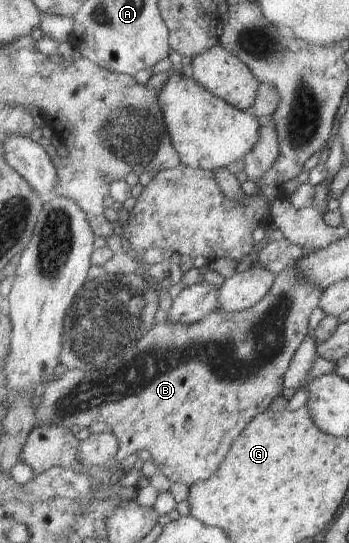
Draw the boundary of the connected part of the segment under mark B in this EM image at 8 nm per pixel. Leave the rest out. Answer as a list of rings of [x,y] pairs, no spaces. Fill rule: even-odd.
[[[295,262],[288,265],[288,269],[284,269],[278,277],[275,277],[275,283],[270,293],[250,309],[236,311],[236,313],[215,310],[204,321],[194,323],[194,325],[170,323],[170,321],[166,320],[155,324],[152,330],[148,331],[148,334],[138,343],[138,347],[134,349],[134,352],[131,355],[126,355],[122,362],[116,366],[92,372],[69,370],[61,378],[48,383],[42,395],[42,402],[37,407],[37,424],[58,424],[67,428],[77,424],[80,429],[89,429],[92,424],[102,421],[120,439],[120,451],[118,451],[115,460],[124,462],[130,456],[136,455],[138,451],[147,450],[153,457],[160,474],[163,474],[172,484],[185,484],[192,487],[196,483],[206,481],[212,475],[216,475],[216,471],[220,469],[220,465],[224,463],[224,459],[232,451],[232,441],[236,441],[240,437],[240,433],[250,425],[252,419],[256,419],[258,415],[268,411],[268,406],[276,397],[282,396],[284,375],[286,375],[288,367],[290,367],[290,361],[292,361],[294,353],[300,350],[304,339],[307,338],[310,329],[312,329],[309,320],[316,307],[319,307],[324,291],[325,289],[320,289],[320,285],[316,285],[314,281],[308,281],[302,275],[302,271],[298,269],[298,263]]]

